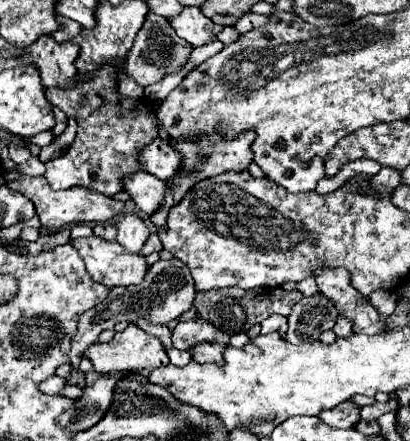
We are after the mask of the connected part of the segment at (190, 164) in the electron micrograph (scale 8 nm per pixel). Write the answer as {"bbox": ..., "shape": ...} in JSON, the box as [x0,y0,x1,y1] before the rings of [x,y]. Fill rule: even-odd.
{"bbox":[149,130,255,230],"shape":[[[247,130],[247,132],[243,132],[243,136],[237,136],[235,140],[207,140],[207,136],[203,136],[203,140],[173,140],[169,136],[169,144],[175,146],[177,152],[183,156],[183,172],[179,176],[175,176],[175,180],[165,180],[167,196],[165,196],[159,212],[155,212],[155,216],[149,218],[153,222],[153,226],[157,230],[163,230],[163,224],[167,222],[169,208],[179,204],[181,198],[187,194],[187,190],[191,186],[195,186],[199,180],[219,176],[223,172],[243,172],[243,170],[247,170],[247,166],[253,162],[253,152],[251,152],[251,142],[253,140],[255,140],[255,130]]]}

